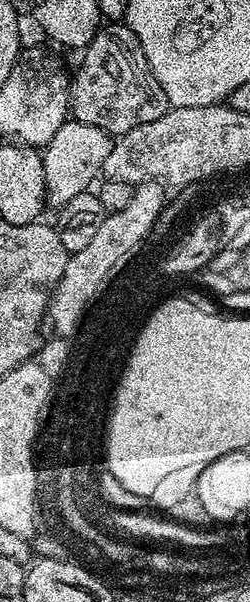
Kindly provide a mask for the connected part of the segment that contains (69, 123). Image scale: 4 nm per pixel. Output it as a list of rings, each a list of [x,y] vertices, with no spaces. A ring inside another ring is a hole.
[[[74,119],[64,121],[57,135],[53,135],[53,139],[42,150],[47,205],[58,207],[69,203],[73,195],[88,192],[96,184],[95,176],[98,178],[102,174],[103,164],[105,159],[109,159],[112,144],[112,134],[101,131],[101,127],[89,127],[89,123]]]

